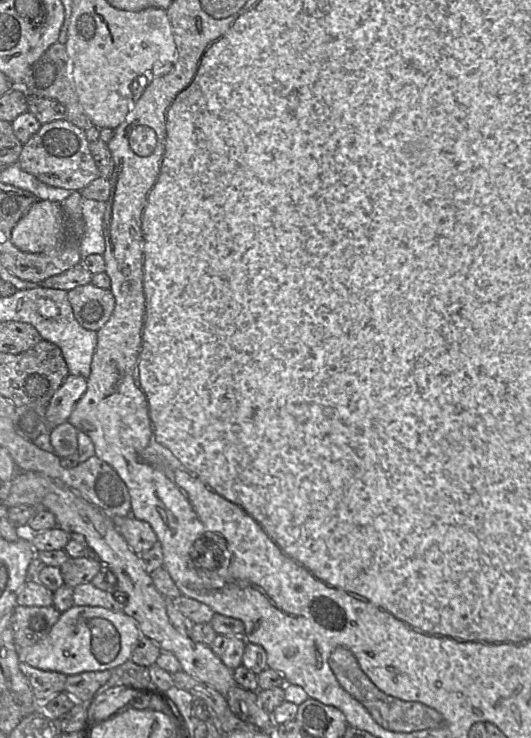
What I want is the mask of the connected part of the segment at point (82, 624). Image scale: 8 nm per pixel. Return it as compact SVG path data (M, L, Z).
M76 606L61 612L50 632L32 646L18 648L20 662L65 675L114 669L131 657L142 636L137 621L123 611L97 606Z

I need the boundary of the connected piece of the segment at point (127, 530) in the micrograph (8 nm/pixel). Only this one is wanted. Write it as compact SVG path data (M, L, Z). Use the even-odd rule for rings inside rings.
M133 516L115 518L115 525L130 548L137 554L149 550L158 541L150 524Z

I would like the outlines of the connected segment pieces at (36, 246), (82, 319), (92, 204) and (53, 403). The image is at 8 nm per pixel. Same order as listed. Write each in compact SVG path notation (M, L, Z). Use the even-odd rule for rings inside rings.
M39 200L11 232L12 243L21 251L37 253L63 242L66 216L59 202Z
M92 283L69 290L68 299L78 323L96 332L106 324L115 308L111 290Z
M82 197L81 209L84 219L84 234L79 242L81 258L89 254L103 255L105 251L103 222L106 202Z
M68 375L46 405L46 420L49 428L67 422L76 403L87 389L87 378Z

